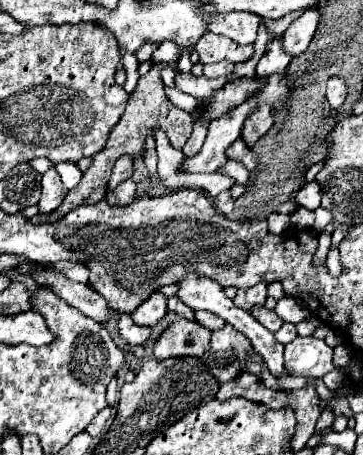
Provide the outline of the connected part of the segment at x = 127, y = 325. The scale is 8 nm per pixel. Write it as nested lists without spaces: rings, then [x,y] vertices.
[[[121,315],[119,317],[119,335],[121,335],[121,339],[127,343],[127,345],[141,345],[141,343],[145,343],[147,339],[149,339],[149,335],[151,335],[151,329],[149,327],[139,327],[139,325],[135,325],[133,323],[133,319],[129,317],[129,315]]]

